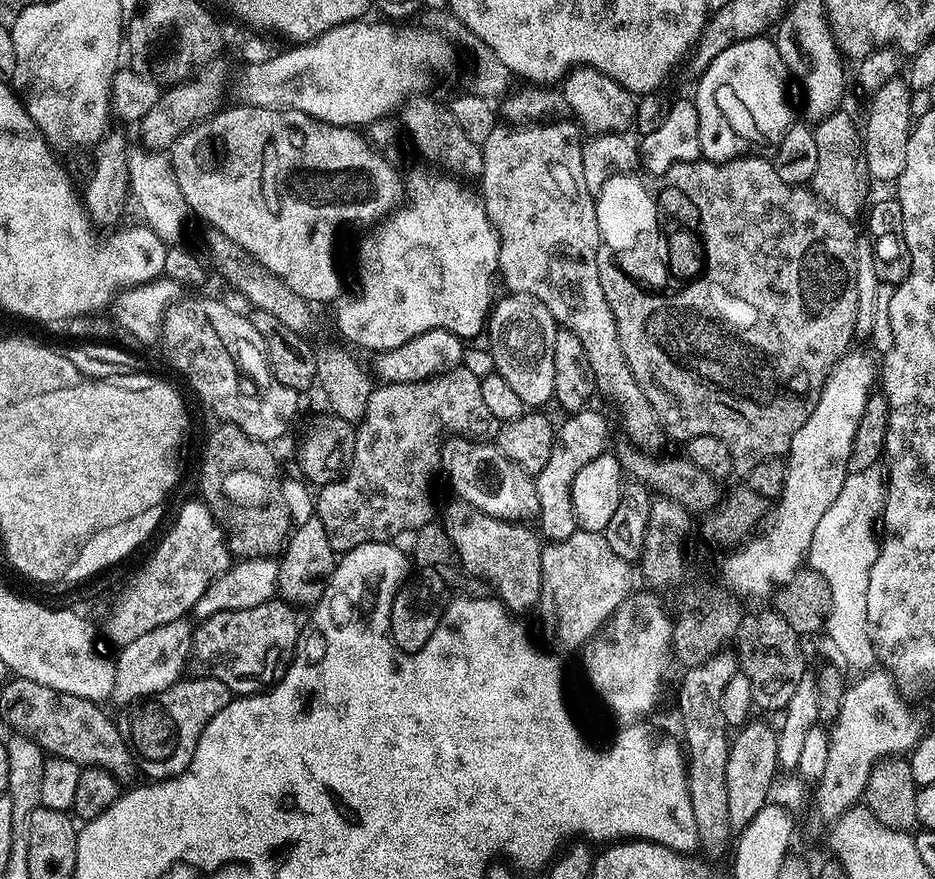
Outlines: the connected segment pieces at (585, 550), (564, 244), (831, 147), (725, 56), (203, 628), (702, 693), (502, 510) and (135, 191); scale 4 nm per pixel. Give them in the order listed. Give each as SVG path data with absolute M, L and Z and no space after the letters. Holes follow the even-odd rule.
M577 531L570 534L570 538L565 540L554 540L545 543L540 550L540 569L542 570L542 586L540 587L540 604L542 608L548 611L548 620L556 627L556 636L568 648L583 649L584 645L607 624L609 618L618 610L618 606L622 606L622 602L627 596L633 595L632 588L632 572L634 576L634 568L629 561L618 558L618 554L614 554L614 550L610 550L610 542L606 542L606 538L599 532L581 532Z
M572 122L541 124L515 130L508 126L497 126L494 134L486 138L482 145L484 173L479 178L478 188L481 188L479 191L486 214L500 240L498 276L504 279L509 293L529 296L542 302L542 306L546 306L546 310L550 310L556 319L557 325L578 334L586 350L586 358L590 358L590 370L594 370L597 393L601 397L608 396L609 402L616 404L620 411L620 424L625 434L636 443L633 445L652 454L660 450L656 448L663 446L666 433L660 425L658 414L654 414L654 406L650 406L650 398L642 394L642 386L638 386L626 362L626 354L622 354L614 314L606 302L606 294L602 294L596 257L597 252L601 251L602 241L594 193L586 186L586 174L582 174L581 144L581 129Z
M847 110L830 114L830 118L815 125L818 142L818 167L810 181L811 191L821 204L833 208L838 214L849 218L865 211L868 200L870 177L864 166L864 142L862 128ZM868 200L868 201L867 201ZM865 203L865 204L864 204Z
M767 35L751 36L746 42L738 42L722 50L705 72L699 73L694 99L698 110L698 138L703 159L724 164L727 160L737 160L739 156L767 157L780 145L786 130L792 127L794 117L788 105L788 84L790 73L778 54L775 39Z
M273 598L262 606L254 606L246 610L233 612L219 612L199 621L192 633L190 651L191 663L196 663L196 672L205 676L212 676L221 680L234 694L255 694L272 687L277 680L281 680L288 663L296 652L296 643L300 637L301 621L296 621L297 609L291 604L284 603L279 598Z
M719 650L702 663L687 669L680 684L680 724L684 727L683 747L686 749L688 793L694 810L694 826L698 826L699 847L712 856L724 850L724 835L730 832L728 791L726 790L726 758L730 747L730 728L722 718L722 694L726 682L738 670L735 651Z
M450 438L444 443L442 468L445 473L448 471L449 482L452 483L453 490L460 495L457 497L479 512L509 522L532 522L539 517L538 490L534 477L522 470L522 466L510 462L510 458L506 458L506 454L502 454L495 443L477 442L472 438Z
M140 146L129 147L129 189L131 199L136 199L140 212L145 216L147 227L154 230L157 241L172 246L184 232L184 223L190 220L188 203L182 198L182 190L178 187L178 178L174 174L171 159L164 152L145 150Z

